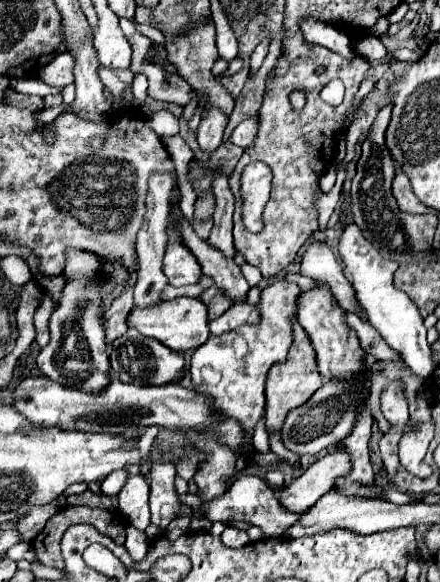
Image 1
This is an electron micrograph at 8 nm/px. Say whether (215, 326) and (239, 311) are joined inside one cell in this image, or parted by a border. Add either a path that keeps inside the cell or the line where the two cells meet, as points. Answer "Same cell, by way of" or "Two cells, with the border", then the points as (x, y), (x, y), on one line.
Same cell, by way of (223, 320)

